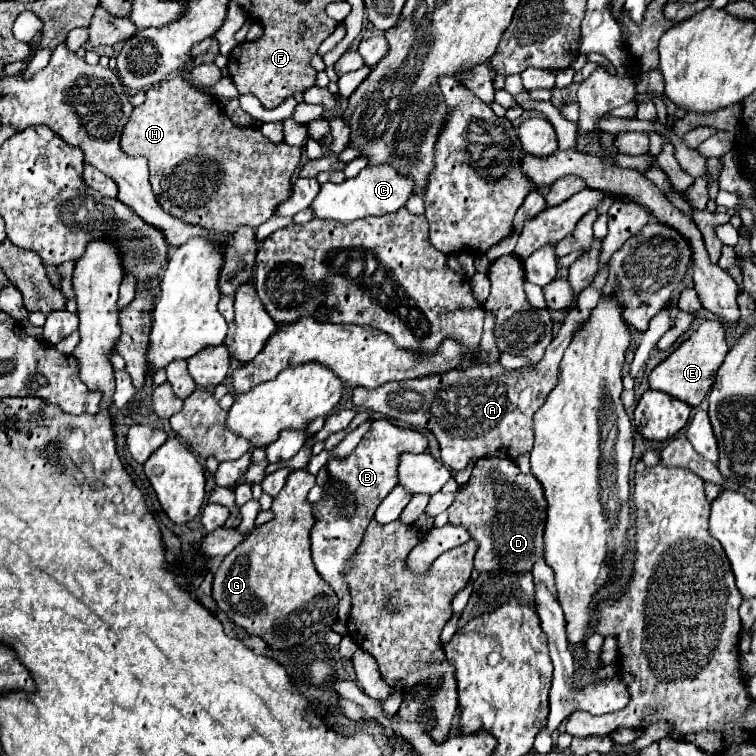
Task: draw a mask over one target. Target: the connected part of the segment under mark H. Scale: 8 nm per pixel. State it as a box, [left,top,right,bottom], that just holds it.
[122,76,300,232]

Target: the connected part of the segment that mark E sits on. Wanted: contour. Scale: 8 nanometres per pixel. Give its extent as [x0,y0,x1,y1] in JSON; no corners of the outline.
[650,320,728,406]

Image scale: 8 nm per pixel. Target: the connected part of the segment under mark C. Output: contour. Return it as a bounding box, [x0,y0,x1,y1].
[312,164,414,224]

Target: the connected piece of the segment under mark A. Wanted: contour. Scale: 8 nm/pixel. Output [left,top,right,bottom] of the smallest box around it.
[352,202,652,470]

